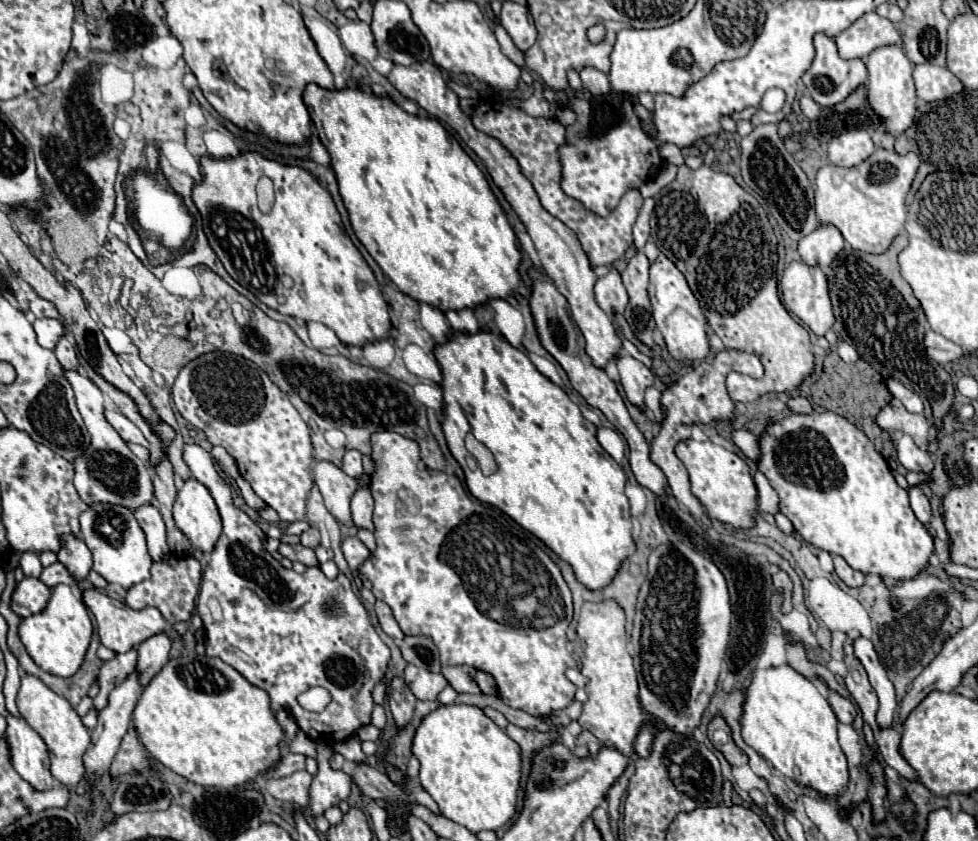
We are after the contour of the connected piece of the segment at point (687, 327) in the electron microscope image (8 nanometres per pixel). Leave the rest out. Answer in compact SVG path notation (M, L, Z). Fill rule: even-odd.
M659 254L659 258L651 264L651 282L649 282L649 298L653 306L653 318L657 330L663 334L669 354L675 360L701 360L709 356L709 336L707 336L707 320L701 312L699 300L691 292L685 276L675 268L675 264Z

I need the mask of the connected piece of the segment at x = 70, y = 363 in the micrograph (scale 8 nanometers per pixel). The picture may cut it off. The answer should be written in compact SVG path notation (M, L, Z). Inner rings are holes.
M67 336L61 338L61 342L55 348L55 354L57 354L57 360L61 362L63 368L67 368L67 370L77 370L79 368L77 354L75 354L75 342L69 340Z

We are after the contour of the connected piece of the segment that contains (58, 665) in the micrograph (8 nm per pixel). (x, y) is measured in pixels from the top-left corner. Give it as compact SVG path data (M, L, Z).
M59 584L51 590L51 598L39 614L23 618L19 624L19 638L25 644L29 656L35 660L35 664L61 678L69 678L79 670L91 634L93 624L83 600L65 584Z

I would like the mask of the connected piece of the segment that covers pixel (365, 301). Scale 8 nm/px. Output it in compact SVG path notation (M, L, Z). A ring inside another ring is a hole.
M241 152L235 158L213 158L211 154L203 154L199 164L201 180L195 182L191 198L201 214L203 230L213 252L241 286L251 290L263 304L281 314L289 314L305 322L323 322L335 330L343 344L363 346L363 342L389 336L389 308L373 270L347 236L331 194L313 174L299 166L287 166L263 158L259 152ZM263 174L269 176L275 186L275 204L267 214L257 208L255 196L255 184Z

